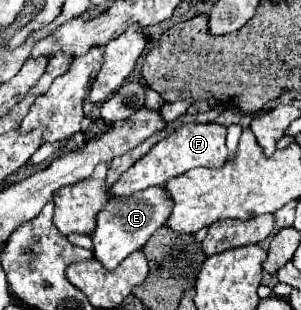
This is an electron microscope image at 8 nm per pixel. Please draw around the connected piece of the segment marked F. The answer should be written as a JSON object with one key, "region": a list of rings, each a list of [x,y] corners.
{"region":[[[218,122],[210,124],[182,124],[170,136],[160,140],[146,156],[142,156],[128,172],[120,176],[120,180],[112,186],[114,196],[130,196],[148,186],[164,186],[170,178],[176,178],[196,166],[206,168],[222,168],[228,160],[226,148],[226,126]]]}

